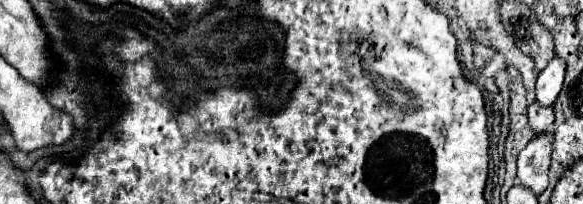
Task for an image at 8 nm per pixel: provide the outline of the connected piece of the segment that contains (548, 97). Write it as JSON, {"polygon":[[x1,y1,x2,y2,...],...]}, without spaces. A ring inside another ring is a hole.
{"polygon":[[555,56,541,72,539,72,539,78,537,78,537,102,549,106,557,100,559,92,561,92,561,86,563,86,563,78,565,78,565,70,567,70,567,64,563,58]]}

